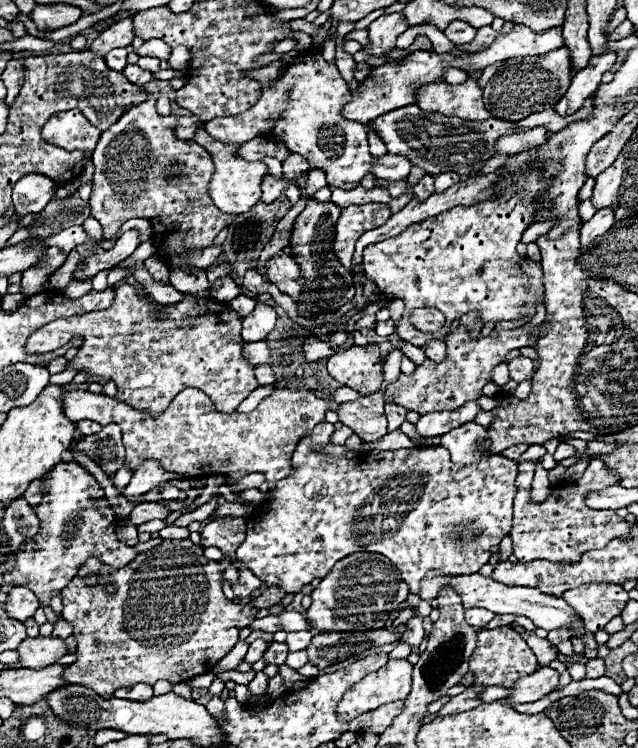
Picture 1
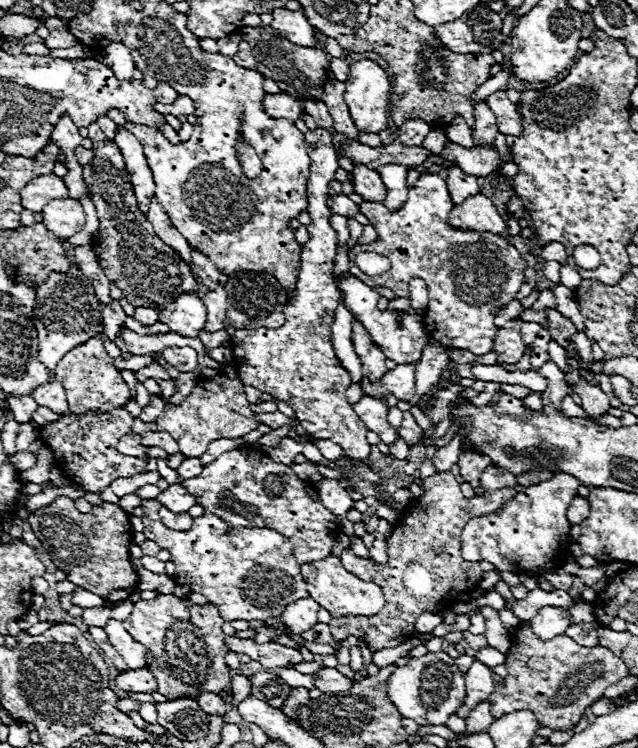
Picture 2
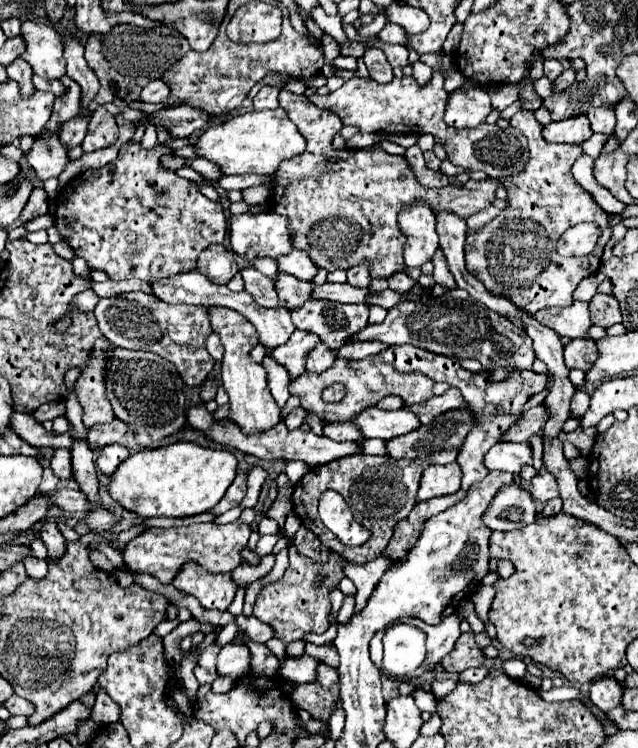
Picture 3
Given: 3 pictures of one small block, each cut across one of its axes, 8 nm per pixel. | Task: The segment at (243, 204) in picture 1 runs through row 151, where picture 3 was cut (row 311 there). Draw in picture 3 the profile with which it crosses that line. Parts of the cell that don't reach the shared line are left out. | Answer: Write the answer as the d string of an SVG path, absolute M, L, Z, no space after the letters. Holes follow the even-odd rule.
M210 306L208 316L212 322L212 330L220 334L220 340L224 344L224 360L222 360L222 386L226 394L230 396L230 414L228 420L234 422L244 434L256 434L256 432L268 432L280 422L280 410L276 408L276 402L272 400L272 394L268 392L264 368L260 368L258 362L250 358L250 350L258 344L256 328L248 324L240 312L224 306Z

